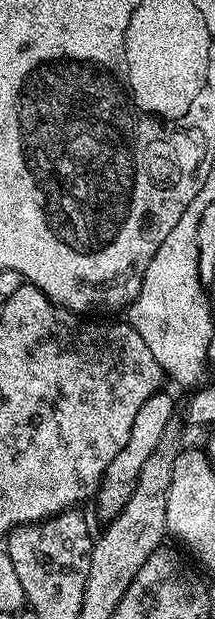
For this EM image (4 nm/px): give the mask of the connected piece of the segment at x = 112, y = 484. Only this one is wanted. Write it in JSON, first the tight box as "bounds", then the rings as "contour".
{"bounds":[95,389,174,521],"contour":[[[165,389],[155,391],[151,397],[147,397],[147,401],[143,401],[143,409],[135,413],[135,421],[131,425],[131,437],[127,437],[127,445],[123,445],[123,449],[115,455],[115,461],[107,465],[107,473],[101,478],[101,484],[95,496],[97,515],[102,521],[116,519],[123,505],[127,505],[137,484],[139,469],[143,469],[147,457],[155,453],[155,445],[159,445],[159,441],[165,436],[167,425],[174,422],[173,399],[167,391]]]}

